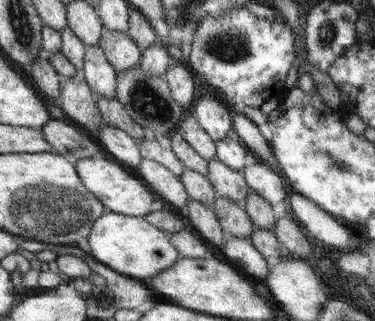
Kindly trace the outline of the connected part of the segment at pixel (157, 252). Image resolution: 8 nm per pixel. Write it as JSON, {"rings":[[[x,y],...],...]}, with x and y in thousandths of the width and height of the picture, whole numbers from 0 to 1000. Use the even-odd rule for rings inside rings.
{"rings":[[[283,657],[259,692],[251,695],[240,729],[232,735],[237,791],[264,819],[301,835],[328,857],[384,875],[408,866],[413,854],[429,854],[451,838],[483,804],[483,785],[456,754],[456,726],[440,726],[387,679],[323,670]]]}

